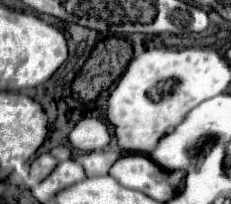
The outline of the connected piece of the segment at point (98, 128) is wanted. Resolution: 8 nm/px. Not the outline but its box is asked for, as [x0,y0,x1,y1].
[68,117,110,151]

